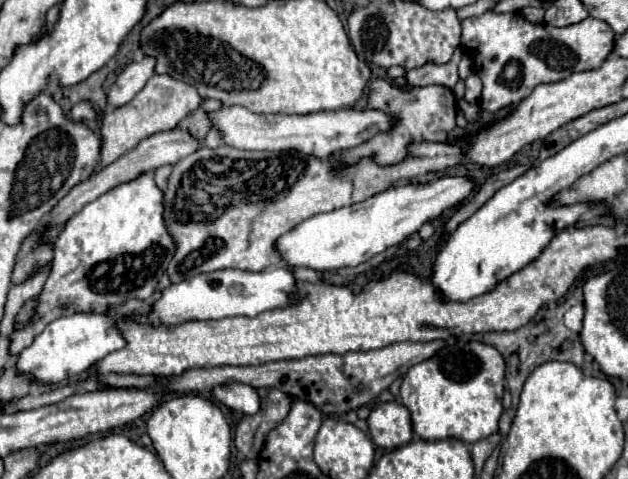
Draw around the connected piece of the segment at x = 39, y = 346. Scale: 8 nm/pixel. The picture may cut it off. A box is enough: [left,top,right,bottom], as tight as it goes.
[17,313,125,383]

